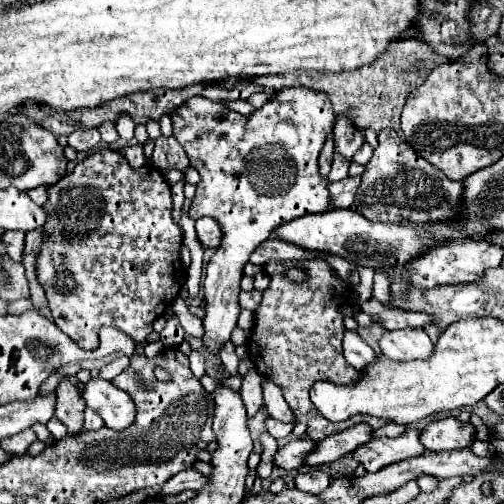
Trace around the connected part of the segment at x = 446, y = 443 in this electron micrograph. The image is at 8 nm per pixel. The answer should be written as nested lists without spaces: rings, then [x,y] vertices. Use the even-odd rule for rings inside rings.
[[[443,418],[431,422],[423,434],[421,442],[427,450],[463,450],[471,448],[471,444],[477,440],[477,430],[473,424],[465,424],[457,418]]]

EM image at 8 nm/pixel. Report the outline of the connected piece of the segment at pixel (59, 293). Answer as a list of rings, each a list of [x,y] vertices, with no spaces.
[[[103,148],[77,162],[73,172],[47,188],[47,194],[49,198],[43,204],[47,222],[35,272],[49,300],[55,324],[83,350],[99,348],[99,330],[103,326],[125,332],[137,346],[147,346],[153,322],[165,314],[187,280],[187,270],[179,258],[181,228],[171,216],[173,200],[167,180],[155,166],[131,168],[119,152]]]

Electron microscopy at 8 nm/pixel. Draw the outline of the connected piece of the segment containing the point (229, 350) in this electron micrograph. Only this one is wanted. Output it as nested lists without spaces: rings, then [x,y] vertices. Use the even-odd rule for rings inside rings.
[[[230,340],[225,342],[221,347],[221,360],[223,360],[223,364],[225,364],[225,368],[227,368],[227,372],[229,372],[231,376],[237,376],[237,374],[239,374],[239,370],[237,370],[239,358],[237,358],[235,346]]]

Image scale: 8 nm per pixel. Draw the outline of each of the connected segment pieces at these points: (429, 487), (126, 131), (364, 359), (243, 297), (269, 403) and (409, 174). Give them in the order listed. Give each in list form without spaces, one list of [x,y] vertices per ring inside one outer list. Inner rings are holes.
[[[421,474],[421,476],[417,478],[417,484],[419,484],[421,492],[433,492],[433,490],[437,490],[437,486],[439,486],[439,478],[429,476],[429,474]]]
[[[121,112],[119,118],[115,120],[115,128],[117,128],[117,132],[119,132],[119,136],[123,140],[131,140],[133,138],[133,130],[135,130],[135,122],[127,112]]]
[[[349,330],[345,332],[345,340],[343,340],[343,356],[357,370],[363,370],[377,360],[377,354],[371,350],[371,346],[365,340],[361,340],[359,334]]]
[[[257,290],[241,292],[241,294],[239,294],[239,304],[241,304],[241,308],[245,308],[245,310],[251,310],[251,312],[253,312],[259,302],[261,302],[261,294],[259,294]]]
[[[263,380],[261,388],[263,388],[263,400],[265,400],[265,408],[267,408],[269,416],[273,416],[275,420],[293,424],[293,412],[287,406],[287,402],[285,402],[281,390],[277,388],[277,384],[273,384],[271,380]]]
[[[385,128],[379,134],[379,146],[375,148],[373,158],[367,162],[353,210],[365,216],[369,222],[383,222],[383,224],[393,224],[397,216],[403,220],[411,220],[413,224],[427,226],[427,224],[453,224],[461,220],[461,202],[463,202],[463,192],[465,186],[463,182],[451,182],[445,174],[439,172],[439,168],[433,168],[433,164],[421,160],[397,136],[397,132]]]

